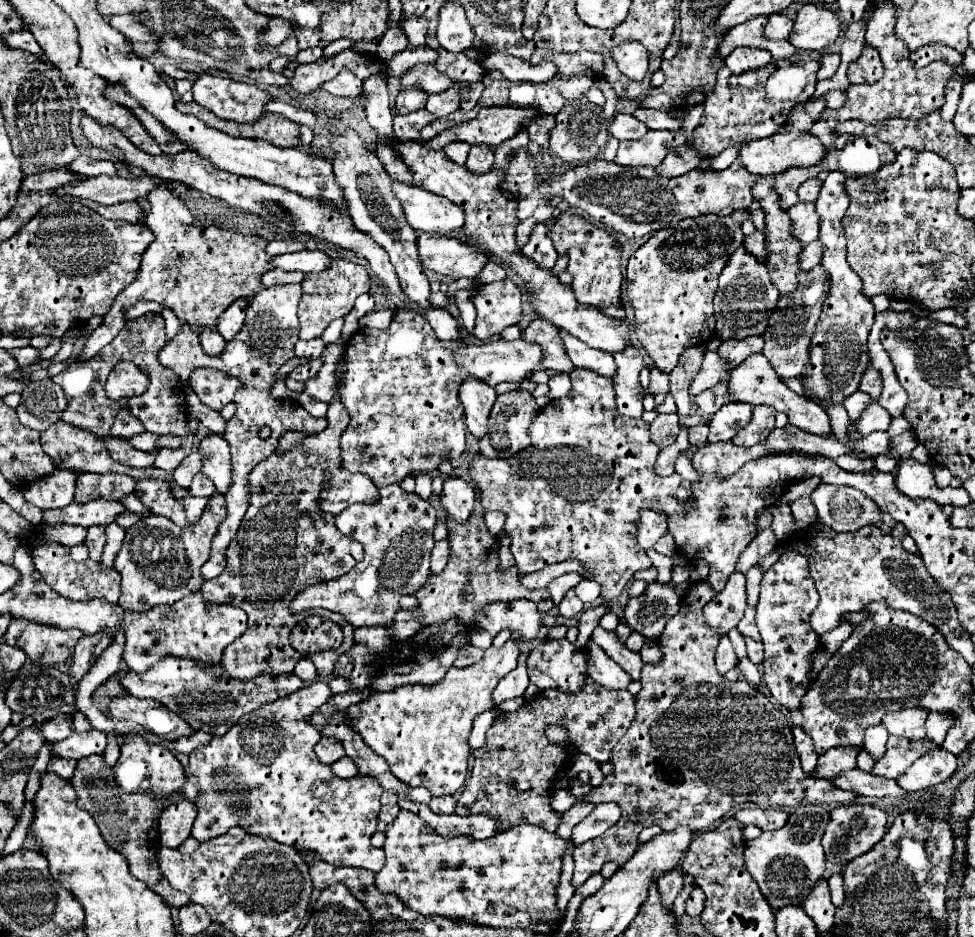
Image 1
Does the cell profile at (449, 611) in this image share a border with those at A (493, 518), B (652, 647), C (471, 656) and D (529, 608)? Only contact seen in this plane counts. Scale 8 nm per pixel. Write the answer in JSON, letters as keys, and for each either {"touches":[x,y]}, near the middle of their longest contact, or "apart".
{"A":{"touches":[489,529]},"B":"apart","C":"apart","D":{"touches":[506,601]}}

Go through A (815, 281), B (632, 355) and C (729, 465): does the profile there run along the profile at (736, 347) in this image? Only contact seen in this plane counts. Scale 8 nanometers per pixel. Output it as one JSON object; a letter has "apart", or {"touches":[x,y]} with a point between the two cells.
{"A":{"touches":[763,344]},"B":"apart","C":"apart"}

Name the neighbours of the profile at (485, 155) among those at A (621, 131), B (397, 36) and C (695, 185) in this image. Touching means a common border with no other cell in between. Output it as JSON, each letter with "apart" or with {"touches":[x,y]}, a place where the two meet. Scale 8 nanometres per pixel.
{"A":"apart","B":"apart","C":{"touches":[493,156]}}

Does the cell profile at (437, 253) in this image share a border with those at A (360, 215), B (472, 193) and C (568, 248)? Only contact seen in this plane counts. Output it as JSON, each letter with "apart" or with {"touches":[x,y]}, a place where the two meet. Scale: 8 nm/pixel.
{"A":{"touches":[418,251]},"B":{"touches":[465,243]},"C":"apart"}

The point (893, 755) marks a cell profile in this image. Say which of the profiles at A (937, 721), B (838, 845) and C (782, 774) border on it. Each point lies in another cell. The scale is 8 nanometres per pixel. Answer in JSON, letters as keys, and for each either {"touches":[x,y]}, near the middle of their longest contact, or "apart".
{"A":{"touches":[933,741]},"B":"apart","C":"apart"}

